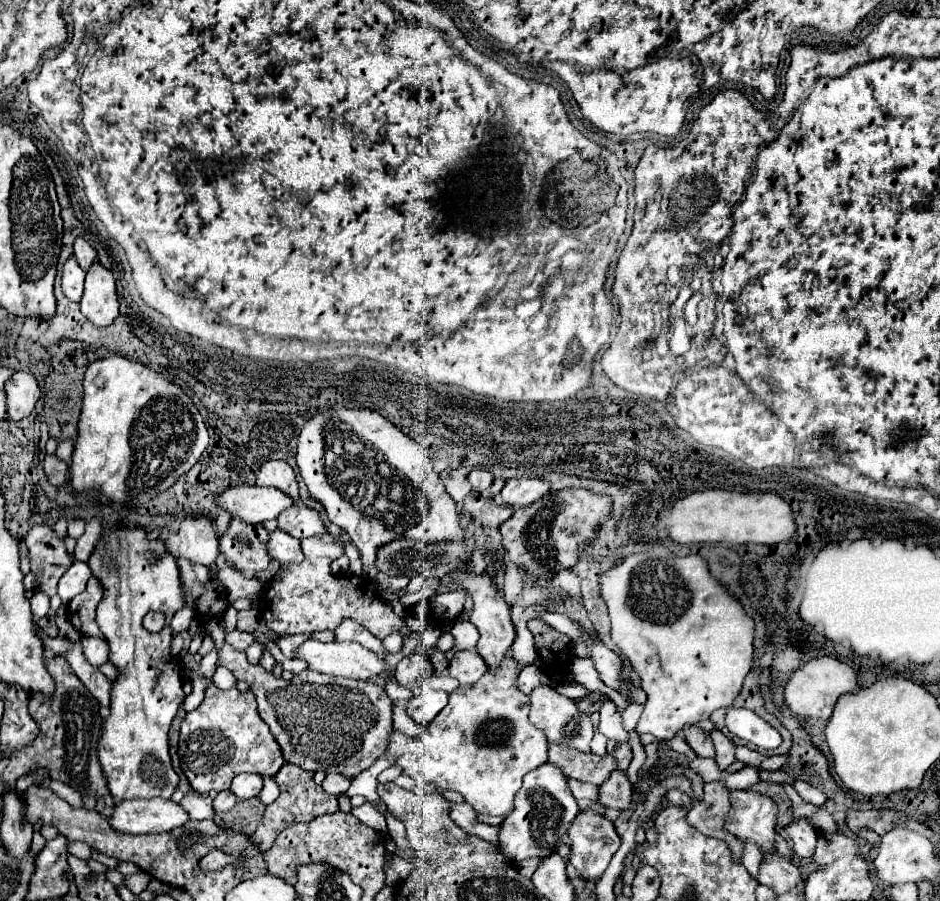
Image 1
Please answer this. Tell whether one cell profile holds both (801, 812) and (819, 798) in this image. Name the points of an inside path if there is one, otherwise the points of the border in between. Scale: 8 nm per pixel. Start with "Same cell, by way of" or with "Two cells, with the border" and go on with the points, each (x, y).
Two cells, with the border (794, 785), (794, 788), (797, 790), (797, 793), (799, 793), (799, 795), (805, 801), (808, 801), (810, 804), (816, 805), (820, 808)

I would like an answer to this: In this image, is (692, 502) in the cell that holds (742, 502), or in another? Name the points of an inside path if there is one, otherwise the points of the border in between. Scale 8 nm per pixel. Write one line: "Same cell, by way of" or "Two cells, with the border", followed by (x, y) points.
Same cell, by way of (717, 504)

